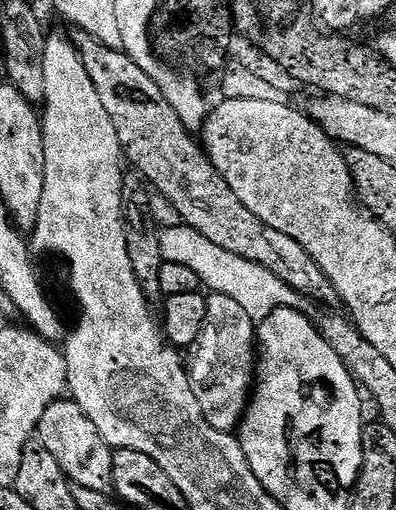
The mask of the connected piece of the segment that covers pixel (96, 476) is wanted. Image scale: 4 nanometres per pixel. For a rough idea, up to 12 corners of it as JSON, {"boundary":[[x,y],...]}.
{"boundary":[[71,399],[38,440],[72,485],[111,494],[113,448]]}

